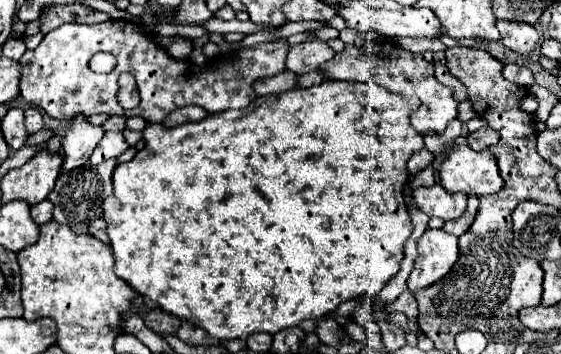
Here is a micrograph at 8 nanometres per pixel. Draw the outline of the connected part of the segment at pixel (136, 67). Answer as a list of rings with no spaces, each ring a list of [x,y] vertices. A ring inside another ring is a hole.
[[[110,19],[110,21],[104,21],[104,23],[96,23],[96,25],[64,23],[64,25],[56,27],[56,29],[52,29],[50,33],[46,33],[36,49],[26,51],[22,55],[22,59],[20,59],[20,65],[22,65],[20,91],[22,91],[22,97],[24,97],[24,101],[28,105],[46,111],[52,119],[72,119],[76,115],[90,117],[90,115],[106,113],[106,115],[126,115],[126,117],[140,115],[148,123],[162,123],[168,113],[172,113],[174,109],[184,107],[184,105],[198,105],[198,107],[206,109],[208,113],[218,113],[218,111],[224,111],[224,109],[244,109],[244,107],[248,107],[256,99],[252,83],[258,81],[258,79],[282,73],[286,69],[284,63],[286,63],[288,49],[290,49],[290,45],[288,45],[286,37],[278,37],[278,39],[254,45],[254,47],[246,47],[246,49],[238,49],[234,53],[228,53],[228,55],[224,55],[224,61],[222,61],[222,55],[218,55],[214,59],[208,59],[204,65],[196,65],[190,59],[184,59],[184,61],[174,59],[164,47],[156,45],[148,35],[144,35],[142,25],[136,23],[136,21],[124,21],[124,19],[114,19],[112,21]],[[100,51],[112,53],[116,57],[118,65],[116,65],[114,71],[110,71],[110,73],[94,73],[90,69],[88,63],[90,63],[92,55],[96,55]],[[124,71],[128,71],[128,73],[132,73],[136,77],[138,91],[140,91],[140,105],[130,109],[130,111],[124,111],[118,105],[118,101],[116,101],[118,75],[124,73]]]

